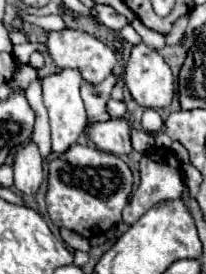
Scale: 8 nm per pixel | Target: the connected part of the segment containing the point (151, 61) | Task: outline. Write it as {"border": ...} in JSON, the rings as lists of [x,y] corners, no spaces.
{"border":[[[145,44],[133,46],[123,80],[135,102],[143,108],[165,108],[173,100],[175,78],[171,68],[157,50]]]}

